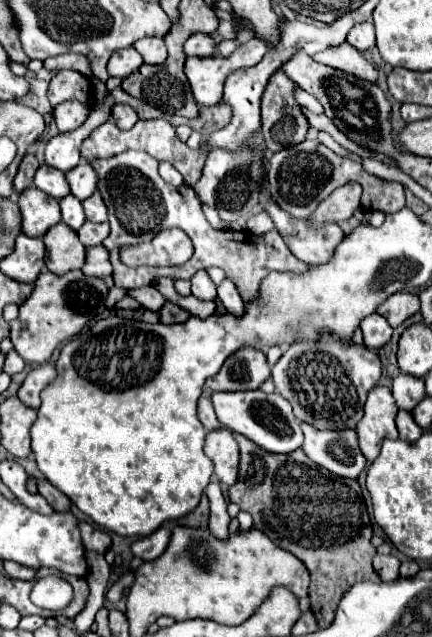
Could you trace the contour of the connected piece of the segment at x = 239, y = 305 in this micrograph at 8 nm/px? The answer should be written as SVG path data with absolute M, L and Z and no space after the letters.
M224 279L224 281L218 285L218 299L220 299L222 305L224 305L228 311L232 311L234 315L240 315L240 313L244 311L244 301L242 301L240 293L236 291L236 287L234 287L228 279Z

